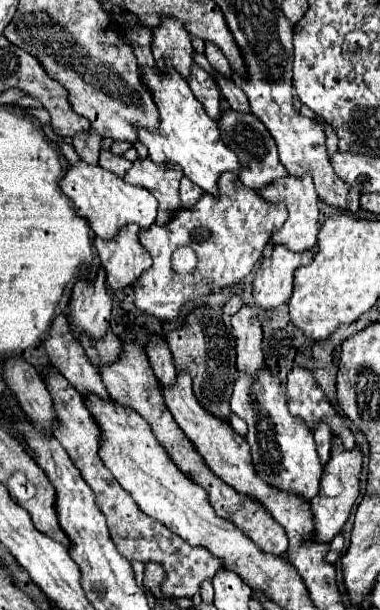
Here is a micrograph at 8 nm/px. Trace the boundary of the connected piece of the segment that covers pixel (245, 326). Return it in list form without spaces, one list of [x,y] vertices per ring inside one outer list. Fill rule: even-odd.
[[[243,305],[231,317],[233,333],[237,339],[237,371],[249,377],[257,377],[257,373],[265,367],[263,351],[261,351],[261,325],[255,317],[255,309]]]

